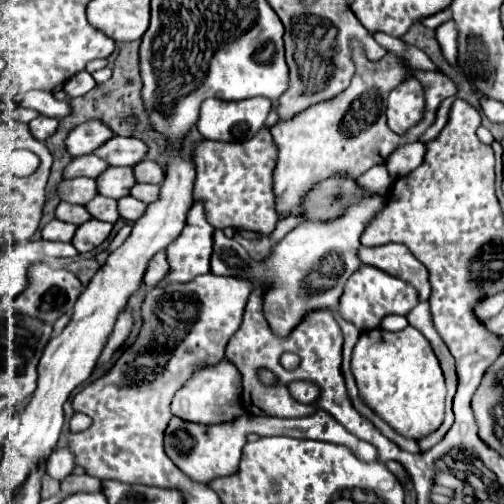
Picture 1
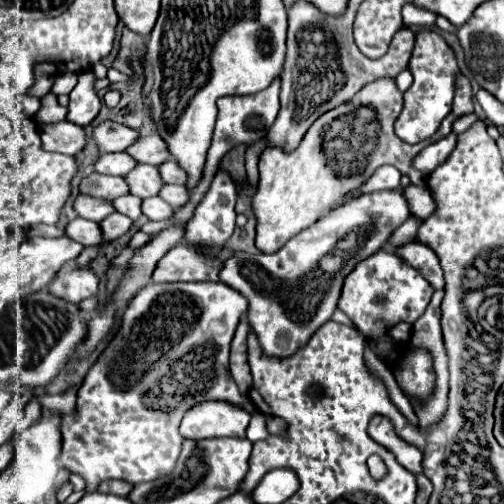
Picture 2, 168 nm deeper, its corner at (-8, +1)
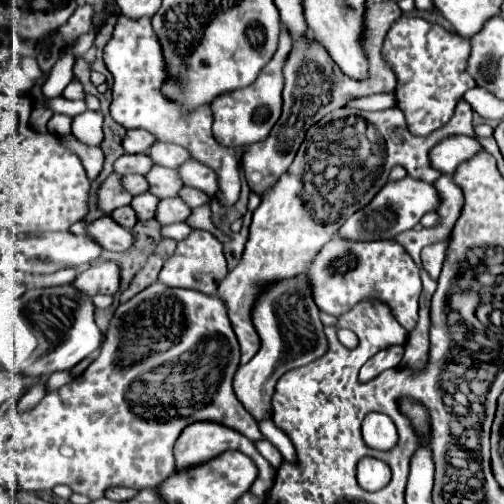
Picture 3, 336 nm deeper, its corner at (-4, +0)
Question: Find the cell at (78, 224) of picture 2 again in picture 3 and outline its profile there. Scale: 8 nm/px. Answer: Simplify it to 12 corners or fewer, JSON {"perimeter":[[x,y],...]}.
{"perimeter":[[112,216],[90,222],[86,232],[104,250],[124,252],[132,232]]}

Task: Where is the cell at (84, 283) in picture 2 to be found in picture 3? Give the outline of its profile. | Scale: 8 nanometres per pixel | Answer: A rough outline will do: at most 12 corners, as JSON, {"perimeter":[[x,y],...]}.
{"perimeter":[[98,260],[74,282],[86,294],[116,294],[120,266]]}

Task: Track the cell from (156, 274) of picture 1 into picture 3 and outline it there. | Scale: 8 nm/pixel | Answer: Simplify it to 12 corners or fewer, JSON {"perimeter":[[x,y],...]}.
{"perimeter":[[206,230],[178,242],[158,280],[216,294],[226,278],[222,244]]}

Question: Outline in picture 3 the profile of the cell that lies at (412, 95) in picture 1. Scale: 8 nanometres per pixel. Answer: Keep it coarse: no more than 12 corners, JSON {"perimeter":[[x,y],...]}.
{"perimeter":[[402,16],[384,38],[410,134],[452,118],[468,38]]}

